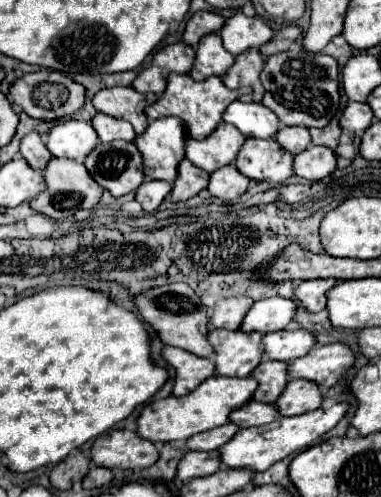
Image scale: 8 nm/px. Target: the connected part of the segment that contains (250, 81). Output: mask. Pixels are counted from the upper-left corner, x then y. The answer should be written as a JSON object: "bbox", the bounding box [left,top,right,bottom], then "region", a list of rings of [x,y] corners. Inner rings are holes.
{"bbox":[221,48,263,102],"region":[[[249,48],[247,52],[235,56],[233,66],[225,72],[221,78],[229,88],[239,88],[239,86],[249,86],[253,88],[251,94],[241,96],[241,102],[259,102],[263,98],[263,86],[259,80],[259,74],[263,70],[263,56],[259,50]]]}

